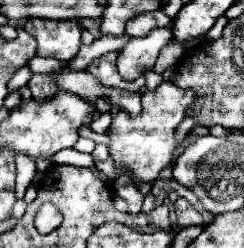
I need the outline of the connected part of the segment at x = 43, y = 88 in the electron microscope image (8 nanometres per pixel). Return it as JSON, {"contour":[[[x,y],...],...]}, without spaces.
{"contour":[[[34,74],[28,82],[28,88],[34,100],[48,100],[58,92],[52,74]]]}

